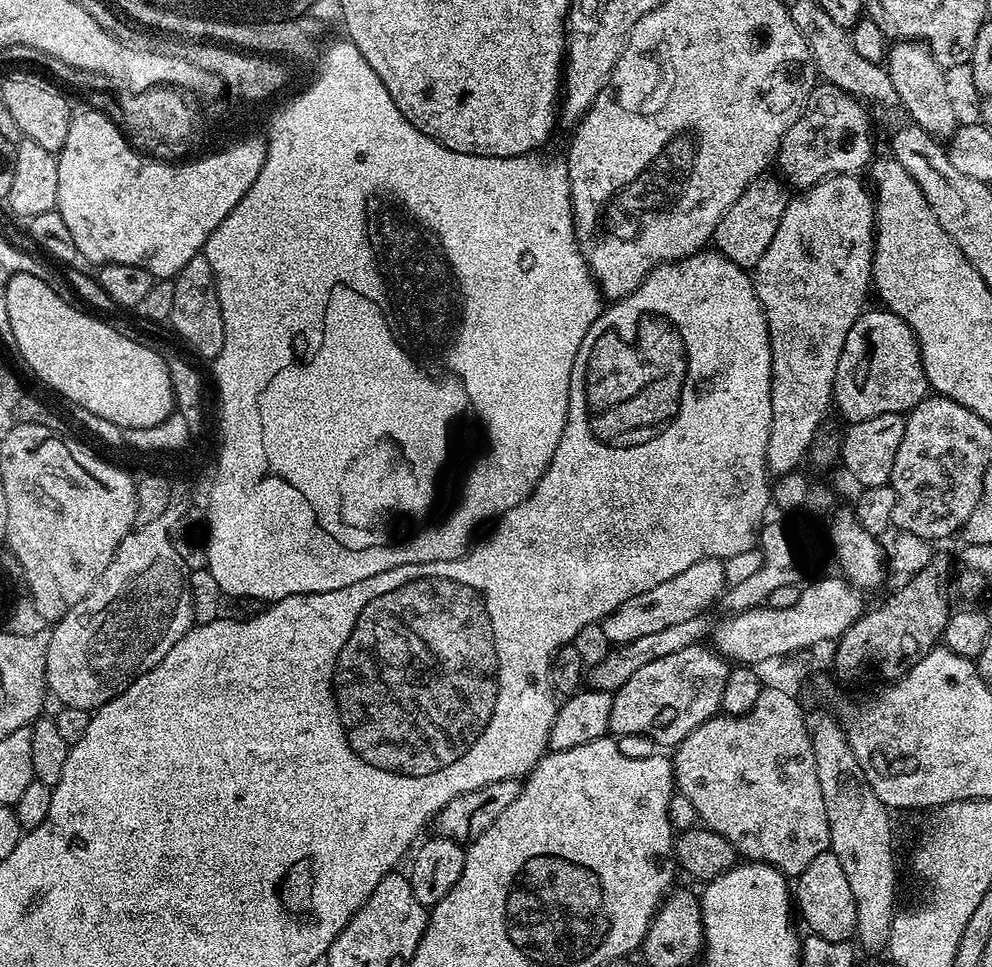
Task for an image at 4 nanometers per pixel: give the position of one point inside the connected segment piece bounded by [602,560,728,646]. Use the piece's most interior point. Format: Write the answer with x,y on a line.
689,595

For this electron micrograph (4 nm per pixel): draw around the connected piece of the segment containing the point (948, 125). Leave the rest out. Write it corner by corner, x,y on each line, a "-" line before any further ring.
905,39
893,43
886,57
886,67
888,77
894,85
894,90
898,93
899,100
907,110
909,119
937,139
951,139
953,133
959,128
960,118
956,116
956,108
952,102
952,96
946,82
947,73
934,58
927,44
923,41

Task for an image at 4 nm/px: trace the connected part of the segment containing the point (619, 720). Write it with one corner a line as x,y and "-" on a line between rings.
704,642
657,658
635,671
630,680
614,692
610,729
617,732
617,737
645,736
656,744
678,745
695,728
702,726
702,722
721,711
729,671
729,661

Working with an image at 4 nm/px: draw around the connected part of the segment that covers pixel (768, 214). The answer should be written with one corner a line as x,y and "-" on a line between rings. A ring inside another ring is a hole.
765,174
750,182
750,186
742,190
738,202
734,202
734,206
730,206
730,210
726,210
726,214
722,214
722,218
716,223
715,251
745,270
755,269
762,254
766,254
766,246
770,246
774,233
778,231
778,222
782,222
782,214
790,199
789,193
784,193
785,185
773,176

